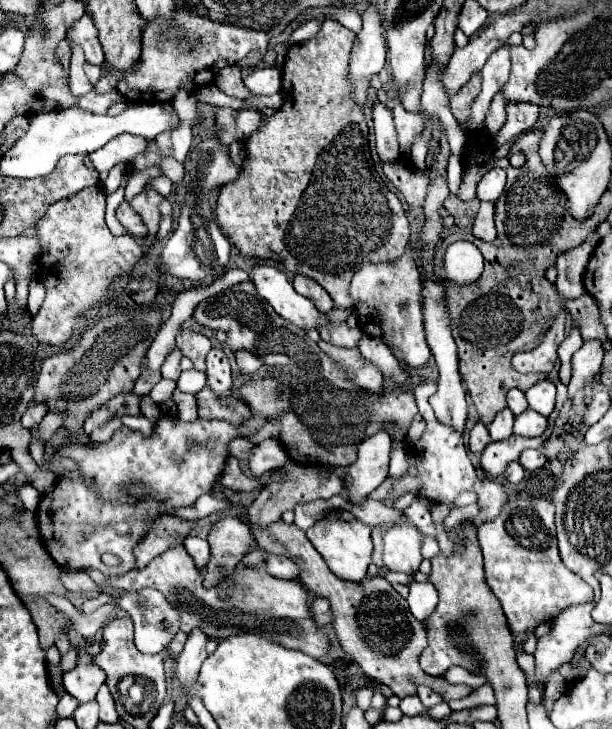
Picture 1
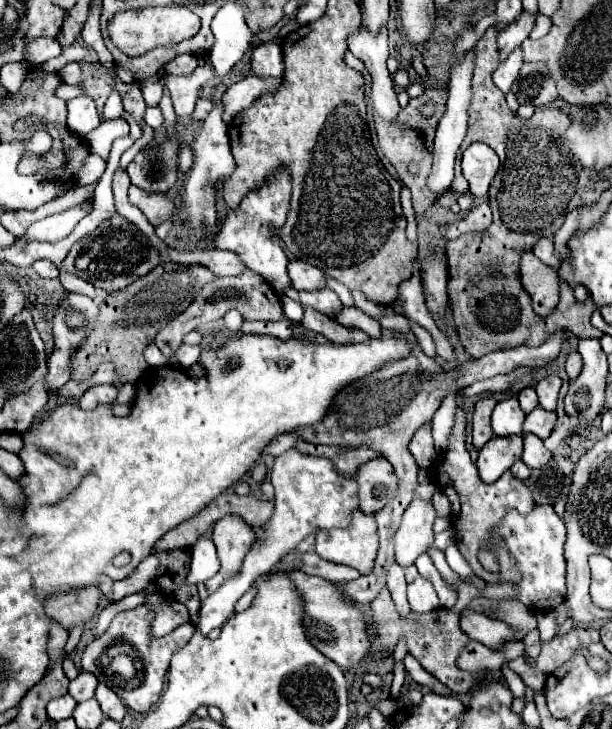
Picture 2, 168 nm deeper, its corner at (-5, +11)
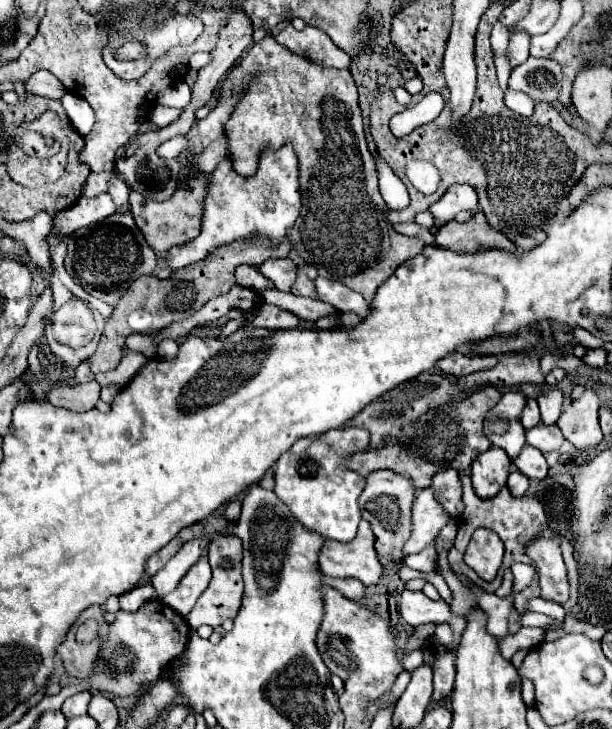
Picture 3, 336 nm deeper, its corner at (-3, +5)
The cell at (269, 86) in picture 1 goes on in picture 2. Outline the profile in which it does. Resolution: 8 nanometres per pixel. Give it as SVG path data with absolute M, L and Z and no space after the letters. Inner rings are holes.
M196 67L194 73L186 77L176 77L176 75L166 75L166 87L172 97L174 113L178 117L190 115L194 111L194 103L198 99L198 89L202 83L214 79L214 69L206 67Z

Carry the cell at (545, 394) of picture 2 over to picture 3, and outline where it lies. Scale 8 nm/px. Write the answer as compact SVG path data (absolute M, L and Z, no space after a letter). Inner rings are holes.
M550 387L548 391L540 393L536 397L538 405L540 405L540 413L542 413L542 423L552 425L558 421L560 411L562 411L562 391L558 387Z

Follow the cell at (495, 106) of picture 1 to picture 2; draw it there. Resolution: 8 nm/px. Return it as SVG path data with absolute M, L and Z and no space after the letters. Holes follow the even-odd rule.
M520 47L516 51L512 51L508 55L508 59L504 63L498 65L498 69L494 71L494 85L502 91L502 93L508 93L514 79L518 77L518 71L522 67L524 59L522 59L522 53L520 53Z

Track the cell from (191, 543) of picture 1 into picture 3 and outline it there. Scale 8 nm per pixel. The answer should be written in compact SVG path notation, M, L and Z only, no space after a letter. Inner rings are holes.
M204 555L196 565L192 565L192 569L182 577L182 581L178 583L178 587L168 593L164 597L164 603L168 607L172 607L174 611L178 611L180 615L188 615L196 603L196 599L202 595L202 591L208 587L210 583L210 575L212 575L212 569L210 569L210 563L208 563L208 557Z

